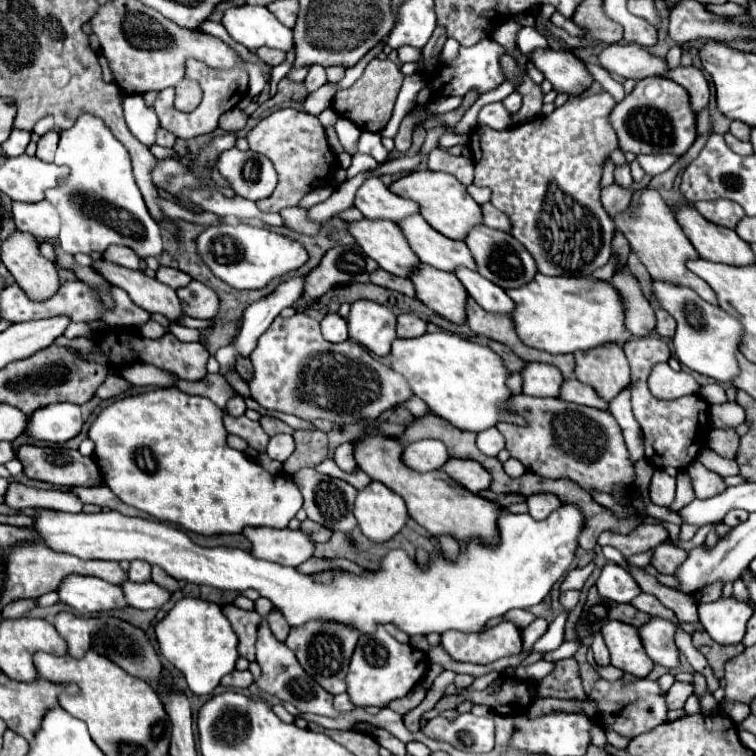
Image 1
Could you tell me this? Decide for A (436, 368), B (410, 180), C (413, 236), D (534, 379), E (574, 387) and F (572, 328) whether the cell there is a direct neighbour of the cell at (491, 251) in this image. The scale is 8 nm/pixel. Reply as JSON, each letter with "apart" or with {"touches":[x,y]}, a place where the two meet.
{"A":"apart","B":{"touches":[470,229]},"C":{"touches":[471,254]},"D":"apart","E":"apart","F":{"touches":[524,284]}}

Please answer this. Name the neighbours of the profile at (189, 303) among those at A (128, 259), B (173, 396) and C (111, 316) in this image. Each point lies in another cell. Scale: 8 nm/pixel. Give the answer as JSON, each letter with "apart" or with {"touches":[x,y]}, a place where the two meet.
{"A":"apart","B":"apart","C":"apart"}

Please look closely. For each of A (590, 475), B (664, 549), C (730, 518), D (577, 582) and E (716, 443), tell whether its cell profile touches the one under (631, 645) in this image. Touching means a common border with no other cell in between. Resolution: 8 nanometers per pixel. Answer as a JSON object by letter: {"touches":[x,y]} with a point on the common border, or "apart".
{"A":"apart","B":"apart","C":"apart","D":"apart","E":"apart"}

